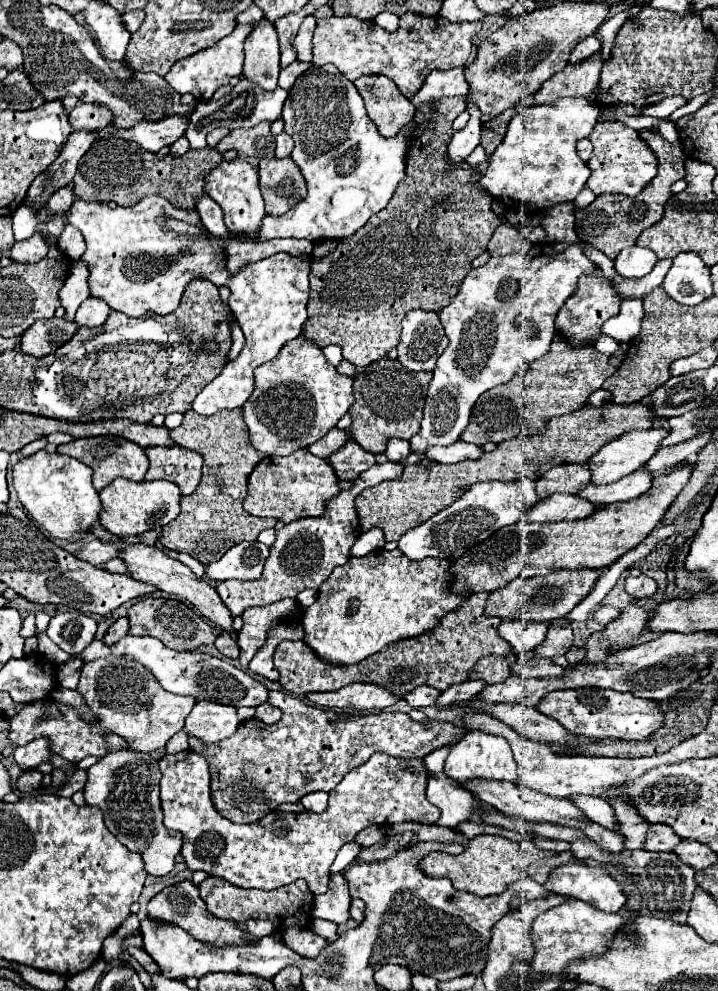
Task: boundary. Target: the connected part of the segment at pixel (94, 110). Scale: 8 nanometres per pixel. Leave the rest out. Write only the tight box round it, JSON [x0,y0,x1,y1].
[69,104,111,130]

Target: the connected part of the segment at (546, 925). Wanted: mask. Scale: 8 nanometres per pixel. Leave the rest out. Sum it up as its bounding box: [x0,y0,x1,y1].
[531,898,625,974]

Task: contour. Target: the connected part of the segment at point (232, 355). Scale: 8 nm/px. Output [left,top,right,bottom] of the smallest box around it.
[227,322,245,362]

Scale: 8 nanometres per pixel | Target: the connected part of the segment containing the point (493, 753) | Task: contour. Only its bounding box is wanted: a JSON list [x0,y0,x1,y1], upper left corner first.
[445,730,519,784]

